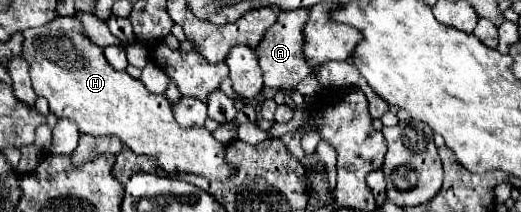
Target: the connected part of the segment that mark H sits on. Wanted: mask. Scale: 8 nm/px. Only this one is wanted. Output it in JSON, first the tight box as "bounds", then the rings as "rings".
{"bounds":[21,18,233,180],"rings":[[[55,18],[39,28],[23,30],[25,42],[21,56],[29,62],[29,74],[37,96],[49,102],[49,110],[57,118],[69,118],[79,124],[79,132],[95,136],[117,136],[125,146],[137,154],[153,156],[157,166],[165,172],[189,172],[205,176],[209,180],[227,180],[233,176],[233,168],[225,162],[225,144],[217,142],[207,128],[181,128],[171,112],[169,100],[161,94],[153,94],[141,80],[131,78],[127,72],[117,72],[103,58],[103,48],[83,36],[83,28],[75,18]]]}

